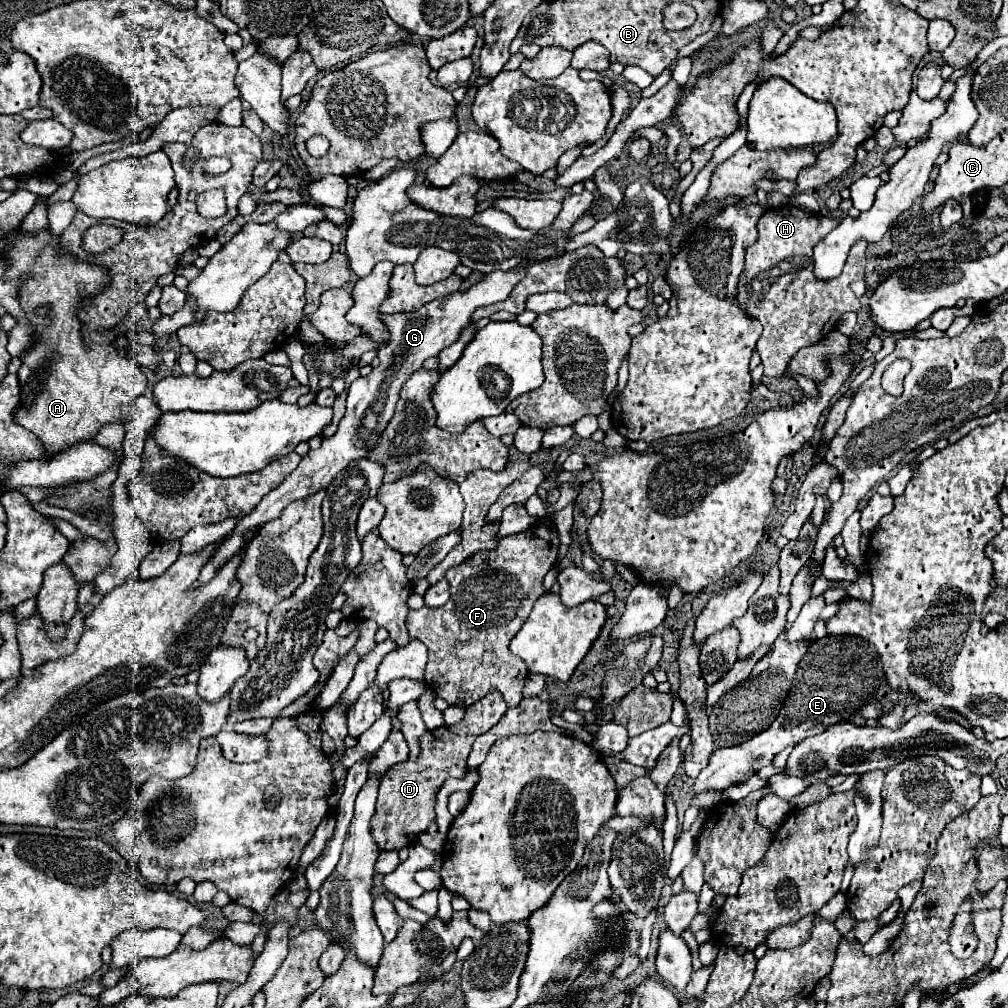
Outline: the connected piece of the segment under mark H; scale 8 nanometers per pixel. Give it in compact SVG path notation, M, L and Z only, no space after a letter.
M795 205L767 209L757 229L759 239L745 253L745 269L737 285L737 301L745 315L759 319L763 335L757 343L757 353L767 377L781 377L789 361L803 347L815 345L837 327L837 321L847 311L859 311L861 303L851 291L851 281L863 279L867 241L859 239L845 261L839 277L821 281L813 275L813 247L833 231L841 219L817 217Z

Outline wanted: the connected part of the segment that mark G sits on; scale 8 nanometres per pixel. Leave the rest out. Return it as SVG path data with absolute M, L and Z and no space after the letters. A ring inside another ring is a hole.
M521 263L521 267L515 267L513 271L493 271L489 275L483 277L481 283L473 285L469 291L465 293L457 293L457 295L449 295L445 299L437 299L433 303L427 303L425 307L417 309L415 313L405 313L405 315L383 315L383 323L389 331L389 343L385 347L381 347L377 351L377 357L381 361L381 365L377 369L373 369L373 373L369 377L359 377L353 381L353 385L349 387L349 397L347 397L347 411L343 415L343 419L339 421L337 433L329 439L323 439L321 447L315 451L309 451L299 467L271 493L267 493L261 503L253 509L253 513L249 513L245 519L241 519L233 531L231 537L227 537L221 547L217 549L217 553L211 557L211 561L203 567L199 581L195 583L195 587L199 587L201 583L213 579L215 571L229 561L229 557L239 551L239 547L245 543L245 531L249 529L259 529L261 525L265 525L269 519L277 519L277 515L281 515L281 511L287 507L287 503L297 501L297 499L305 499L313 493L317 493L319 489L325 489L339 471L343 471L351 461L359 461L365 459L369 455L369 451L379 443L389 419L395 413L395 403L399 401L399 389L405 383L405 379L411 377L411 373L415 373L425 359L439 355L447 345L455 343L461 329L471 321L471 315L477 307L483 305L491 305L497 301L503 301L509 297L511 289L521 281L521 277L525 277L525 267L527 263Z

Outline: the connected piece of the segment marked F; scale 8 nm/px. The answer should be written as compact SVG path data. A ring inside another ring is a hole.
M537 521L527 531L503 537L499 549L493 551L493 555L471 555L465 563L451 567L445 573L445 579L451 585L451 597L443 607L437 609L421 607L417 611L409 611L407 615L409 639L419 639L421 643L427 645L429 651L425 683L431 691L443 697L449 705L457 707L469 707L491 691L499 691L507 707L519 705L523 683L527 679L527 667L523 659L511 655L509 643L529 617L537 597L543 595L543 577L557 561L557 553L559 553L557 527L553 525L553 521Z

